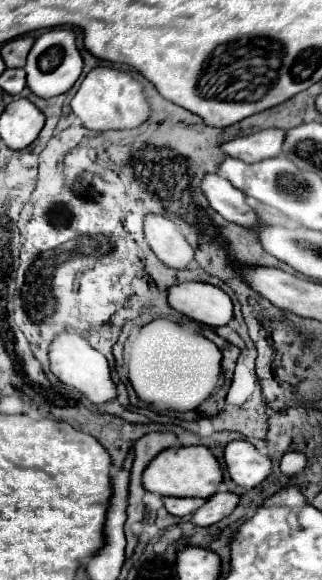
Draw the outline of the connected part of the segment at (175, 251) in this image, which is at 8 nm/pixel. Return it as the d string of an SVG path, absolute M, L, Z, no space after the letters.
M145 217L145 239L151 251L171 269L187 269L195 261L195 251L167 217Z

